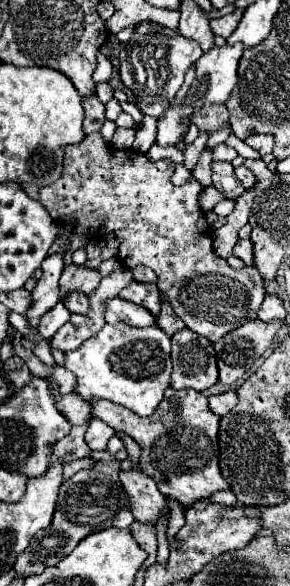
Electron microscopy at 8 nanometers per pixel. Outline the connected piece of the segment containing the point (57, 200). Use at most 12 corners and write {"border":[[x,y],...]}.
{"border":[[66,147],[56,223],[114,233],[186,327],[216,343],[258,317],[256,267],[214,253],[196,179],[172,161]]}

